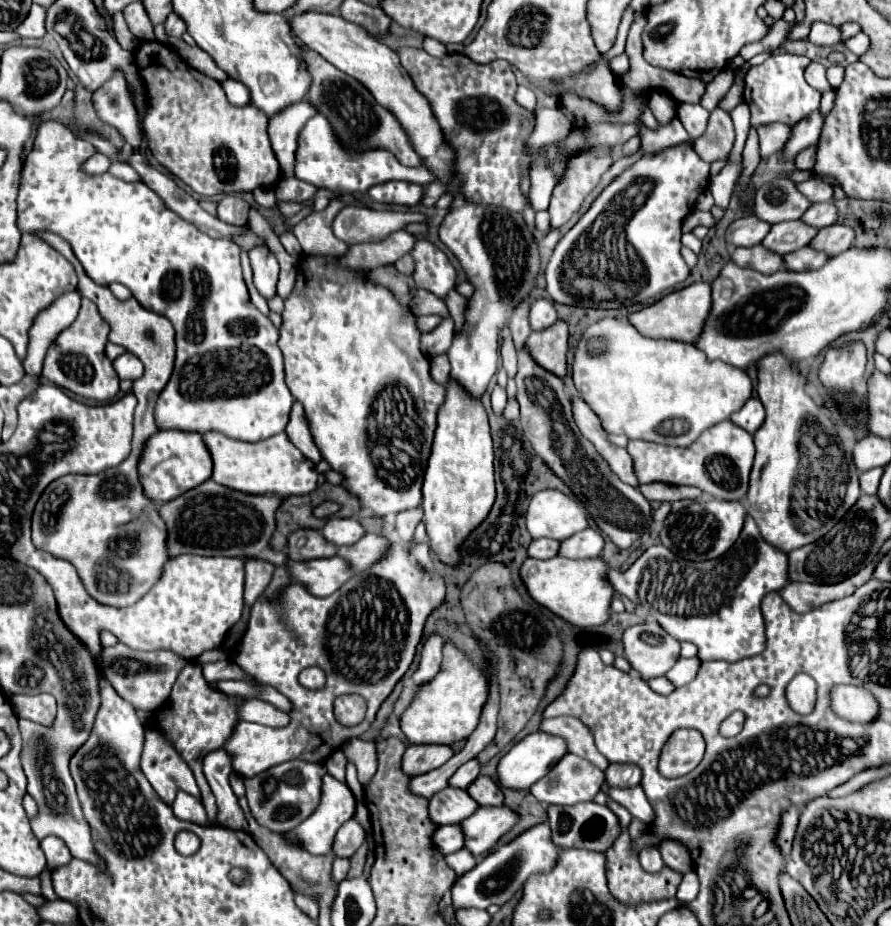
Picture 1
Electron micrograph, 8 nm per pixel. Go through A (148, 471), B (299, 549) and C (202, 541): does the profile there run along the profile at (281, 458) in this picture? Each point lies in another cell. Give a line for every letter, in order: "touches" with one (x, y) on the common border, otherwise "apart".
A: touches (210, 454)
B: apart
C: touches (245, 491)

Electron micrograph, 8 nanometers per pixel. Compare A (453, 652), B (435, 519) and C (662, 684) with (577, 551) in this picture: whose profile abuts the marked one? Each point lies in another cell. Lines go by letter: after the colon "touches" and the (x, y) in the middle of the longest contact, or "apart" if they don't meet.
A: apart
B: apart
C: apart

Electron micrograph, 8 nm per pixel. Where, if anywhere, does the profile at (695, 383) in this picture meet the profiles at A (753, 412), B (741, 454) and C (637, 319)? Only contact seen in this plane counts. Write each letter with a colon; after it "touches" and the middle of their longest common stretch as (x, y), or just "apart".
A: touches (741, 407)
B: touches (675, 445)
C: touches (658, 338)

